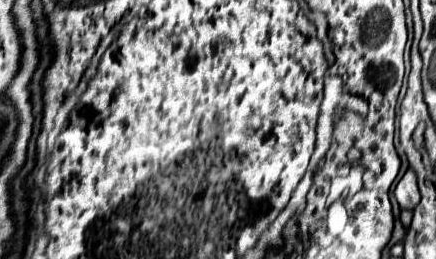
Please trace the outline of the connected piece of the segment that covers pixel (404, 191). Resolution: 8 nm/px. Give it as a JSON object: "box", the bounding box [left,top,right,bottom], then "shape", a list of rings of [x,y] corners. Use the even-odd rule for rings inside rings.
{"box":[395,169,419,209],"shape":[[[407,169],[401,181],[395,187],[397,203],[401,209],[415,209],[419,203],[419,189],[417,189],[417,177],[413,169]]]}

